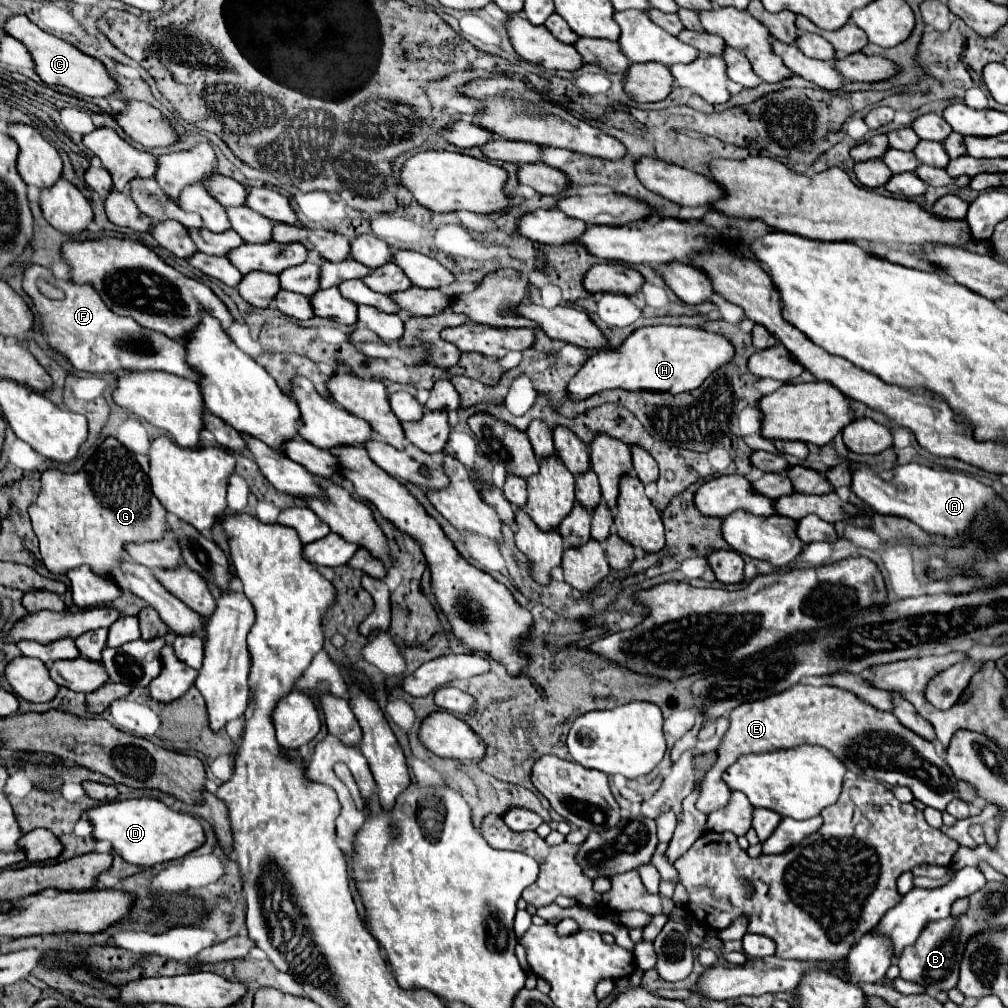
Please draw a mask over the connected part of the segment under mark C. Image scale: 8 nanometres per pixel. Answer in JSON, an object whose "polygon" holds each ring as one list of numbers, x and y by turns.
{"polygon":[[16,15,16,17,8,19,4,29,8,35,12,35,14,39,22,41,28,47,28,51,36,63,36,71,46,85,64,85,84,97,108,97,118,91,116,79,112,79,112,75,108,75,108,71,104,71,104,63,78,51,74,45,66,43,64,39,58,39,58,37,42,31,26,15]]}

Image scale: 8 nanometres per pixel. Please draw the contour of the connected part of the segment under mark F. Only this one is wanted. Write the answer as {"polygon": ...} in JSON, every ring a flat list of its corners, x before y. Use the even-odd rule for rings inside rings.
{"polygon":[[30,265,24,271,24,291,34,299,34,305,42,317,44,333,48,343,66,355,66,359,80,371,90,373,120,373,120,371,166,371,192,381,200,381,200,371,192,369,186,361,186,345,172,341,170,337,144,329,132,317,122,317,112,313,102,297,90,285,76,285,58,281,50,269,40,265],[38,281,48,281,64,291,64,299,48,299,40,293]]}

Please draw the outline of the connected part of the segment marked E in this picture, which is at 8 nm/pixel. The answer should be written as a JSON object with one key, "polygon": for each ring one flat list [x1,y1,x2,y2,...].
{"polygon":[[794,685,772,697,742,703,730,713,730,729,718,747,716,765,702,781,696,807,704,815,726,807,730,789,722,783,720,775,732,763,736,763,740,755,770,753,800,745,826,747,858,777,910,787,914,797,922,803,950,803,952,799,958,799,958,779,952,775,952,769,942,759,942,755,938,755,934,741,908,731,892,713,872,707,852,691,832,685]]}

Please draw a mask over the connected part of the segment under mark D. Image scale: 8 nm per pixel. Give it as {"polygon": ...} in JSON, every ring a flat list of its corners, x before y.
{"polygon":[[122,799,102,803,88,809,84,815,92,825,94,839,110,841,114,853,118,853,126,863,138,867,152,867,158,863,180,859,204,843,204,831,196,817,172,811,158,799]]}

